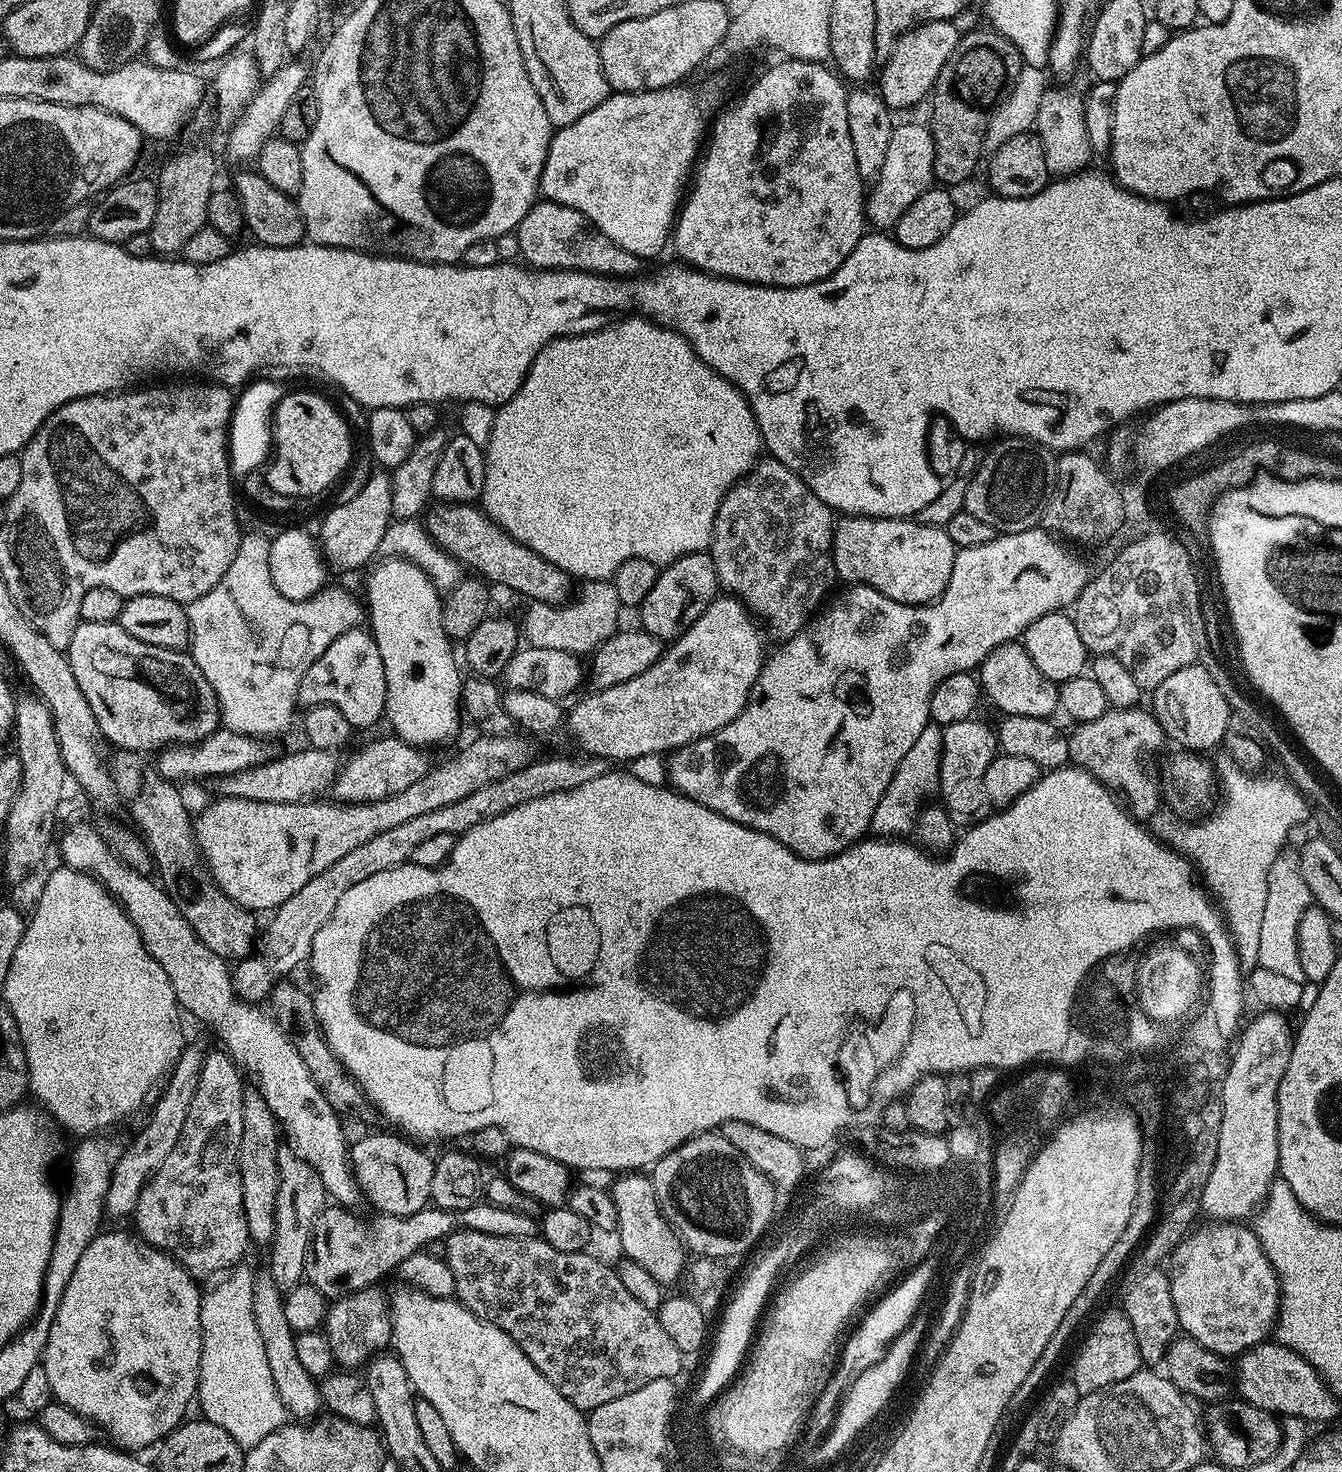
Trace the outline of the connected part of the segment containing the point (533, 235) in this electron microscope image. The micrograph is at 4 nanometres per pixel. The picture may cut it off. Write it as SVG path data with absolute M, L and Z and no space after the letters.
M537 199L532 209L516 227L520 256L525 265L537 270L559 270L561 272L593 272L599 276L631 278L641 271L641 257L622 250L598 226L590 222L577 210L553 200Z

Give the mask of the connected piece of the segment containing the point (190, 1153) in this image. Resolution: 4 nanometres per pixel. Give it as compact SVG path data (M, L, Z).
M209 1051L205 1055L198 1090L194 1094L194 1102L190 1102L190 1114L186 1114L178 1142L159 1170L149 1178L134 1213L135 1231L140 1239L175 1258L193 1278L215 1277L229 1268L237 1267L243 1261L240 1259L244 1251L250 1247L243 1208L242 1174L239 1173L236 1157L242 1138L242 1104L246 1083L240 1078L242 1072L236 1061L227 1051L219 1051Z

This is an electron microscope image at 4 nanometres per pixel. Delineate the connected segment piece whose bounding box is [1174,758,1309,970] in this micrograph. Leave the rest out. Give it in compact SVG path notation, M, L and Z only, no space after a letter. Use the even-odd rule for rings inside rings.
M1227 758L1215 761L1214 772L1222 785L1222 795L1218 800L1220 809L1213 816L1200 818L1205 820L1197 824L1188 824L1178 829L1174 847L1181 856L1191 861L1205 889L1218 901L1224 923L1228 925L1232 942L1236 946L1241 969L1255 969L1259 962L1258 938L1261 937L1262 914L1265 913L1267 874L1271 863L1289 843L1287 840L1292 828L1298 827L1307 818L1309 801L1287 779L1267 780L1264 774L1244 772L1233 760Z

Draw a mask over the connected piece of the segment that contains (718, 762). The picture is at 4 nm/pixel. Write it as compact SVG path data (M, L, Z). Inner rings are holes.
M1037 526L1027 528L1021 532L1005 532L997 534L990 542L982 546L970 546L961 548L956 553L954 562L954 574L950 574L948 589L939 600L931 604L903 604L894 602L894 598L886 598L886 594L878 594L865 584L853 584L845 587L845 592L823 610L817 611L809 619L798 634L794 634L789 640L779 645L776 653L765 659L762 670L752 687L752 693L748 695L748 704L722 730L718 730L709 736L703 736L701 740L694 740L690 744L683 744L675 752L667 757L668 766L667 783L682 796L689 796L694 802L730 818L747 828L758 830L786 846L794 854L798 854L807 860L825 860L844 852L851 844L865 839L866 833L871 829L874 810L878 810L878 802L882 794L886 794L886 786L894 778L902 758L906 758L910 746L918 742L918 734L922 734L924 728L930 724L930 694L934 694L934 686L942 682L942 678L950 678L950 674L959 672L975 673L980 663L990 653L1003 644L1011 644L1019 641L1024 632L1042 614L1068 610L1075 605L1076 600L1082 594L1082 590L1088 585L1090 571L1088 564L1079 556L1063 539L1057 538L1053 533Z

